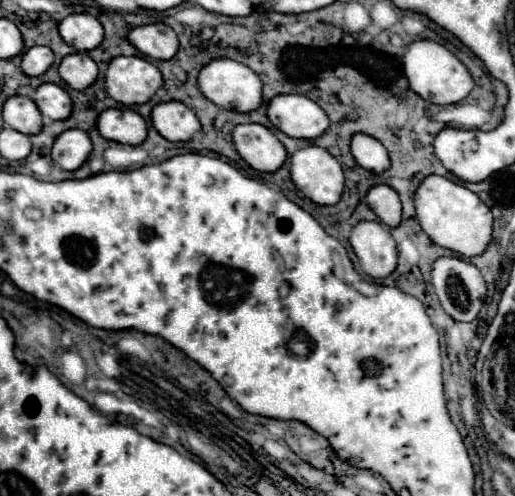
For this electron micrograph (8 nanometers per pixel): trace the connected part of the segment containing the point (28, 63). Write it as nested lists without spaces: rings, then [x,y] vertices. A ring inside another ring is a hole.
[[[35,45],[35,47],[27,49],[21,57],[21,69],[29,77],[43,75],[51,65],[53,65],[53,51],[49,47]]]

